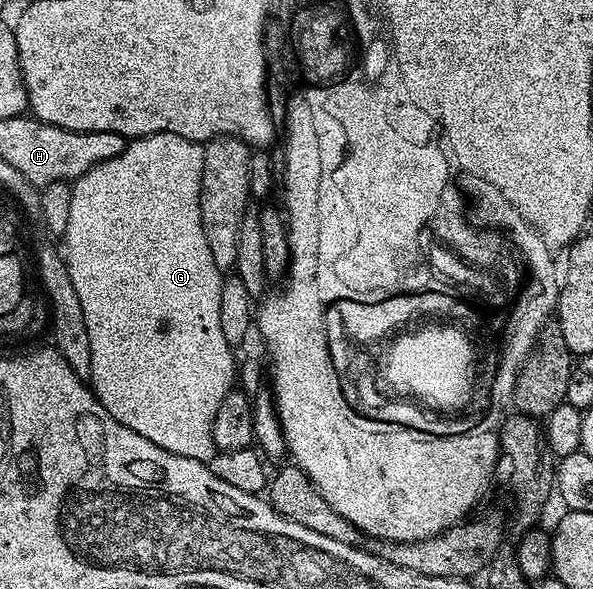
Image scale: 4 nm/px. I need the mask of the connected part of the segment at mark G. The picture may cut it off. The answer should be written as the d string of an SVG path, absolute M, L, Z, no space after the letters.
M160 132L150 136L138 136L126 143L117 157L103 161L87 170L72 185L71 214L63 237L63 257L70 272L71 283L79 296L90 343L90 372L93 394L101 405L123 426L155 442L176 456L186 456L206 462L213 459L215 447L212 426L216 411L224 396L235 384L235 348L223 338L223 326L219 323L219 294L221 293L222 269L215 266L211 250L207 246L207 234L203 234L203 222L199 214L199 194L203 178L205 149L196 140L188 140L179 134Z

